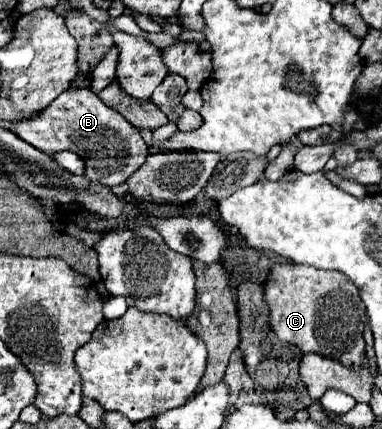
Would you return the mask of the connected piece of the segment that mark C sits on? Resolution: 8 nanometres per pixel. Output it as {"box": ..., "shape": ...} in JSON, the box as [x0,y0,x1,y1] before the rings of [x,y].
{"box":[266,264,366,366],"shape":[[[274,264],[266,282],[266,302],[270,306],[270,326],[280,340],[296,344],[304,354],[316,352],[346,366],[362,366],[366,306],[358,288],[342,272],[298,264]]]}

